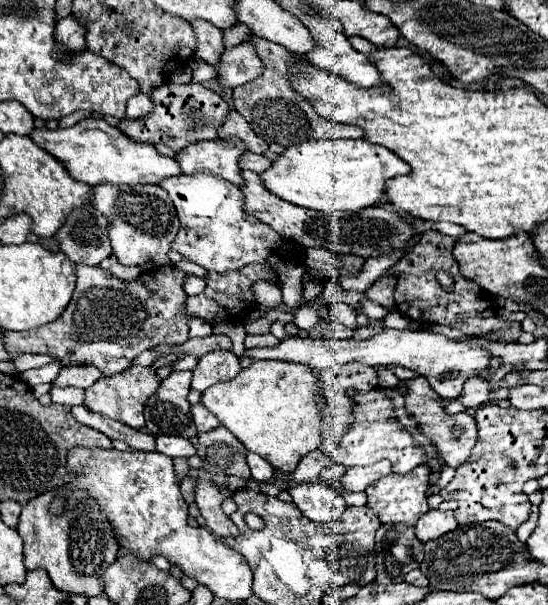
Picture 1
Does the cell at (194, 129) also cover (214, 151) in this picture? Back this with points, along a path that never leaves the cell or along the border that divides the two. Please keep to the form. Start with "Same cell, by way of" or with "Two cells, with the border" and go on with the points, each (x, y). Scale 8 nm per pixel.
Two cells, with the border (176, 155), (179, 155), (181, 154), (181, 152), (184, 152), (189, 147), (189, 144), (194, 144), (202, 141), (215, 141), (219, 138)

